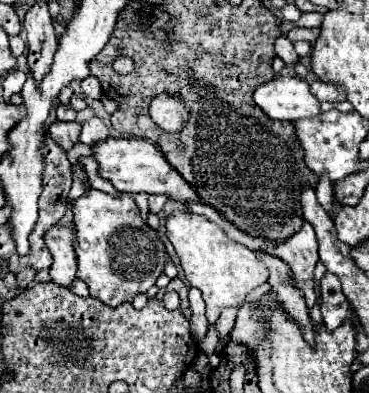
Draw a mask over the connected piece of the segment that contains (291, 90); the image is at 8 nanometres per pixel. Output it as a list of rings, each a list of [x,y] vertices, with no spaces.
[[[279,75],[261,83],[253,95],[255,103],[279,121],[297,121],[301,117],[319,115],[321,103],[311,93],[309,83],[299,75]]]

